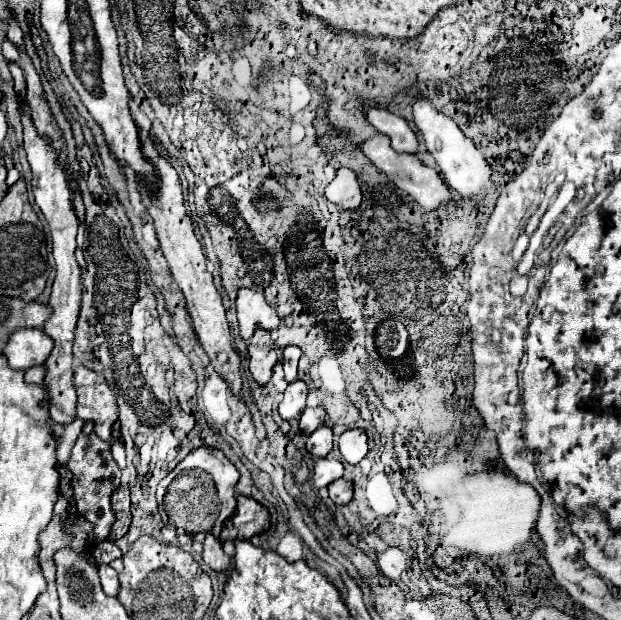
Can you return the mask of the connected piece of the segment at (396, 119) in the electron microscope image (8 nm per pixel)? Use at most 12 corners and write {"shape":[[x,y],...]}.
{"shape":[[366,108],[366,120],[392,140],[396,152],[418,152],[418,138],[404,118]]}

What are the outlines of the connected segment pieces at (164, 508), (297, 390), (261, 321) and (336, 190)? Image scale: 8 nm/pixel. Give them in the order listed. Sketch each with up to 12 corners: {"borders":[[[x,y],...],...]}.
{"borders":[[[216,448],[192,450],[156,500],[180,534],[220,534],[240,474]],[[288,384],[278,412],[284,420],[298,418],[306,408],[308,386]],[[250,288],[236,296],[240,336],[280,324],[266,298]],[[338,168],[326,186],[332,204],[358,210],[362,204],[358,176]]]}

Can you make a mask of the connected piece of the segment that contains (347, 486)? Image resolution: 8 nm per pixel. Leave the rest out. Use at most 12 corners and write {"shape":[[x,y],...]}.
{"shape":[[340,478],[328,486],[330,500],[342,506],[352,500],[352,482]]}

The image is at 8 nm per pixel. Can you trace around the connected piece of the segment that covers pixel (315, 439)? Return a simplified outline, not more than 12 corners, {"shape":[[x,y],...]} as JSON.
{"shape":[[316,430],[306,444],[314,458],[326,458],[332,450],[332,430]]}

